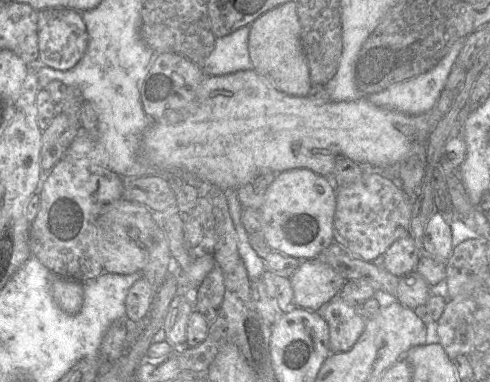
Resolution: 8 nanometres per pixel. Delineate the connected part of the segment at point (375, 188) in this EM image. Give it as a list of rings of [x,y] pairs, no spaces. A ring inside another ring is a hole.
[[[362,168],[364,173],[359,181],[336,189],[333,241],[353,256],[371,262],[396,240],[409,234],[413,200],[398,183],[397,168]]]

